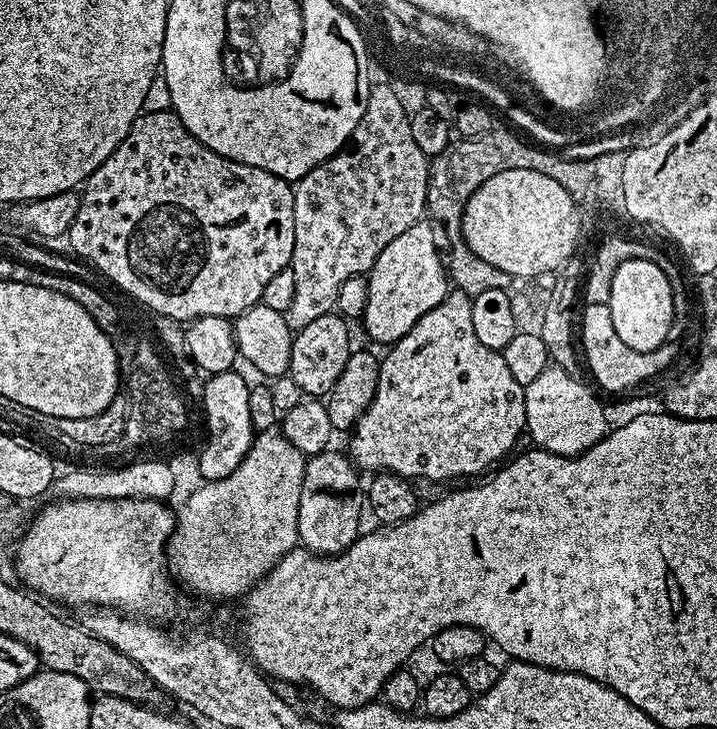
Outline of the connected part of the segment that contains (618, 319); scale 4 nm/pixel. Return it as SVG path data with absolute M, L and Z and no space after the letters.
M643 259L626 260L614 270L608 300L610 318L614 318L614 330L630 350L653 352L669 340L675 314L671 284L654 262Z

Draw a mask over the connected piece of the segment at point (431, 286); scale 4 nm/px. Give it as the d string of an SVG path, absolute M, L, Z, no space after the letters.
M421 222L410 226L406 234L398 234L394 242L378 254L372 271L367 273L368 301L362 325L372 340L391 346L402 339L434 306L438 306L450 291L450 277L438 247L438 232L431 223Z

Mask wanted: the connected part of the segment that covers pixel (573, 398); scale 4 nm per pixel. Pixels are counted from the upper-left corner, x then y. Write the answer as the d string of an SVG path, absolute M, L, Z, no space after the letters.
M549 366L542 370L542 374L539 374L534 382L530 382L528 387L525 387L526 432L527 435L532 435L531 443L535 447L559 456L576 456L580 452L585 452L590 446L594 446L603 436L608 435L610 423L608 424L608 416L604 413L599 398L582 381L576 379L580 378L561 368Z

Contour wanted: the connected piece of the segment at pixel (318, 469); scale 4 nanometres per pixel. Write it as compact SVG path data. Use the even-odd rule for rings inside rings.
M325 450L307 457L300 477L296 534L299 543L318 556L334 556L337 552L345 552L362 532L361 473L345 453L344 457L342 453L332 451Z

